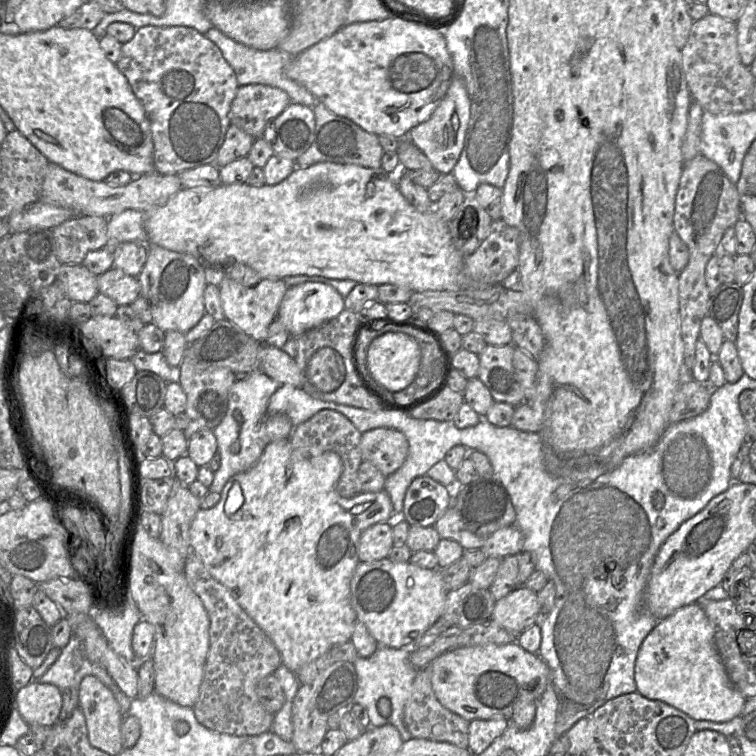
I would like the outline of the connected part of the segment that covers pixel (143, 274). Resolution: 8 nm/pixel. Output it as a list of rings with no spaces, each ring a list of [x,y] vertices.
[[[147,244],[148,257],[137,276],[140,284],[140,296],[145,298],[150,306],[152,324],[166,331],[186,333],[201,320],[206,313],[204,307],[204,290],[207,285],[204,264],[195,256],[187,253],[175,252],[154,244]]]

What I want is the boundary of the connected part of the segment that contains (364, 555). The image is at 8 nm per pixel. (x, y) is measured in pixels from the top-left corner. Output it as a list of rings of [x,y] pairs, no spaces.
[[[391,522],[373,524],[364,530],[360,536],[359,561],[372,563],[389,557],[393,544]]]

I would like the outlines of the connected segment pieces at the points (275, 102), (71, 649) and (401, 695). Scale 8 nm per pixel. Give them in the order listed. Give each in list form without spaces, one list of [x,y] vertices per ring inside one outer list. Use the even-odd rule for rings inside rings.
[[[264,84],[239,86],[229,111],[229,120],[254,138],[261,137],[266,125],[291,103],[289,95]]]
[[[72,634],[68,644],[61,649],[61,653],[57,660],[48,668],[48,670],[39,678],[33,678],[31,682],[49,683],[57,686],[60,690],[65,688],[77,688],[79,689],[82,679],[87,675],[93,675],[97,677],[107,688],[109,688],[114,694],[121,713],[126,716],[129,712],[131,700],[127,697],[117,686],[114,680],[110,677],[108,672],[100,665],[94,664],[86,657],[83,645],[81,641]]]
[[[379,646],[372,656],[362,658],[358,655],[353,662],[357,674],[357,690],[353,703],[361,704],[366,708],[370,726],[393,725],[400,733],[403,743],[413,737],[404,724],[403,713],[412,693],[413,681],[419,671],[410,663],[410,652],[411,648],[394,649]],[[382,697],[388,698],[391,702],[392,710],[389,717],[383,717],[378,712],[377,703]]]

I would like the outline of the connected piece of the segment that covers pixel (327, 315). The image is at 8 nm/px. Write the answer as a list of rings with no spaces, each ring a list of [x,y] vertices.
[[[305,282],[287,289],[280,303],[277,318],[285,325],[290,337],[298,337],[336,317],[343,309],[344,298],[335,288],[320,282]]]

